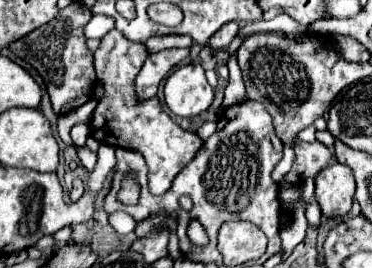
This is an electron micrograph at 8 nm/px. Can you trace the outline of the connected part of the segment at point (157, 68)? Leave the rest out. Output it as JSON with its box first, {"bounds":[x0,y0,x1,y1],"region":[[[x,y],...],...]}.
{"bounds":[136,47,188,101],"region":[[[174,47],[174,49],[166,49],[166,51],[160,51],[160,53],[154,53],[150,55],[138,77],[136,77],[136,97],[138,101],[146,101],[146,99],[152,99],[156,97],[156,91],[158,91],[158,85],[162,81],[162,77],[182,59],[188,57],[188,49],[180,49],[180,47]]]}

